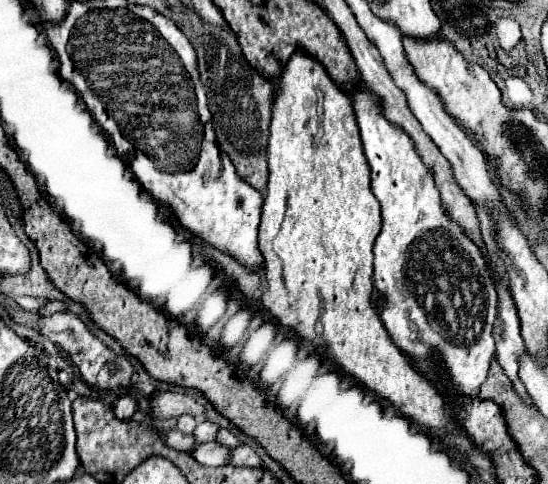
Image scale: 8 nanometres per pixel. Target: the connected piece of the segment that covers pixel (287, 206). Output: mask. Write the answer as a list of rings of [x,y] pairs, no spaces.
[[[295,50],[291,54],[291,58],[287,60],[287,66],[283,70],[283,74],[277,78],[277,88],[273,94],[273,106],[271,106],[271,124],[269,124],[269,142],[267,142],[267,166],[269,166],[269,186],[267,186],[267,198],[263,204],[263,216],[261,216],[261,226],[259,226],[259,250],[265,256],[265,284],[267,284],[267,292],[263,294],[261,302],[265,306],[265,310],[273,316],[273,320],[277,320],[279,324],[291,328],[293,332],[297,332],[303,340],[313,342],[315,346],[325,348],[327,356],[337,362],[347,374],[351,374],[355,378],[357,384],[377,392],[379,396],[387,398],[403,416],[407,416],[407,420],[417,420],[419,426],[423,426],[425,430],[439,434],[439,436],[447,436],[449,430],[449,422],[451,422],[451,414],[445,408],[445,400],[439,398],[439,392],[435,388],[435,384],[427,378],[423,378],[423,374],[419,374],[411,364],[409,358],[391,342],[375,306],[371,306],[373,302],[373,284],[371,284],[371,276],[373,276],[373,244],[375,238],[381,230],[381,212],[379,212],[379,202],[375,200],[373,192],[371,192],[371,180],[369,180],[369,164],[365,160],[363,154],[363,146],[361,146],[361,136],[359,136],[359,126],[355,126],[355,112],[351,106],[351,98],[347,96],[345,90],[341,90],[339,86],[335,86],[335,82],[331,80],[331,76],[327,74],[327,70],[323,68],[323,64],[319,60],[315,60],[313,56]]]

